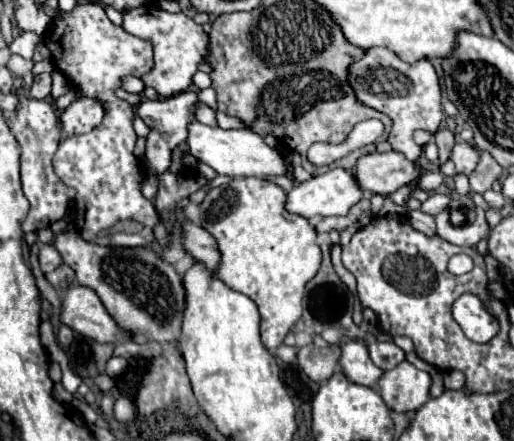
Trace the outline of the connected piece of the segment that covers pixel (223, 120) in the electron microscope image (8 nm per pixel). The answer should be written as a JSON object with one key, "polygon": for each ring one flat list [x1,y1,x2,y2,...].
{"polygon":[[216,111,216,119,218,119,218,125,220,125,222,129,240,129,240,127,246,127,240,119,230,117,230,115,222,113,222,111]]}

